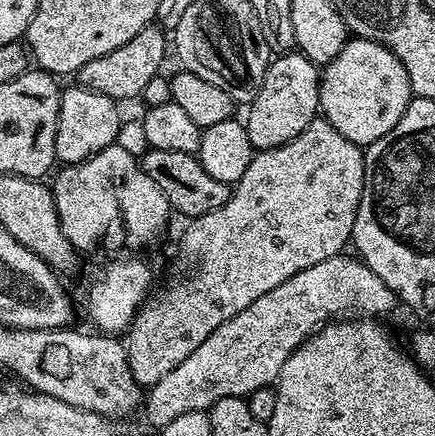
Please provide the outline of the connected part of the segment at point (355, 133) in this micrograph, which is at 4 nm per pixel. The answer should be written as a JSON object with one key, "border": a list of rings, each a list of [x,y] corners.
{"border":[[[348,39],[346,46],[326,64],[319,77],[319,110],[322,119],[328,120],[337,134],[345,134],[349,142],[360,146],[377,142],[377,138],[389,134],[389,130],[401,122],[412,95],[405,66],[401,66],[399,59],[376,40]]]}

